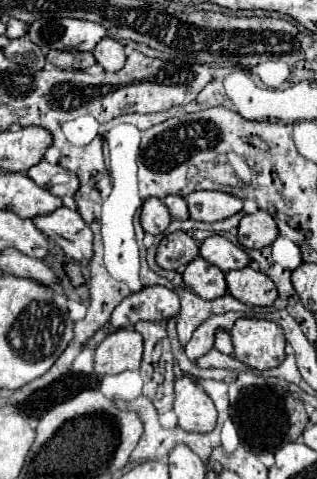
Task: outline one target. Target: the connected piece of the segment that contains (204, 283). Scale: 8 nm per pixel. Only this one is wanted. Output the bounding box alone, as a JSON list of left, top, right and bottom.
[183,256,227,300]

